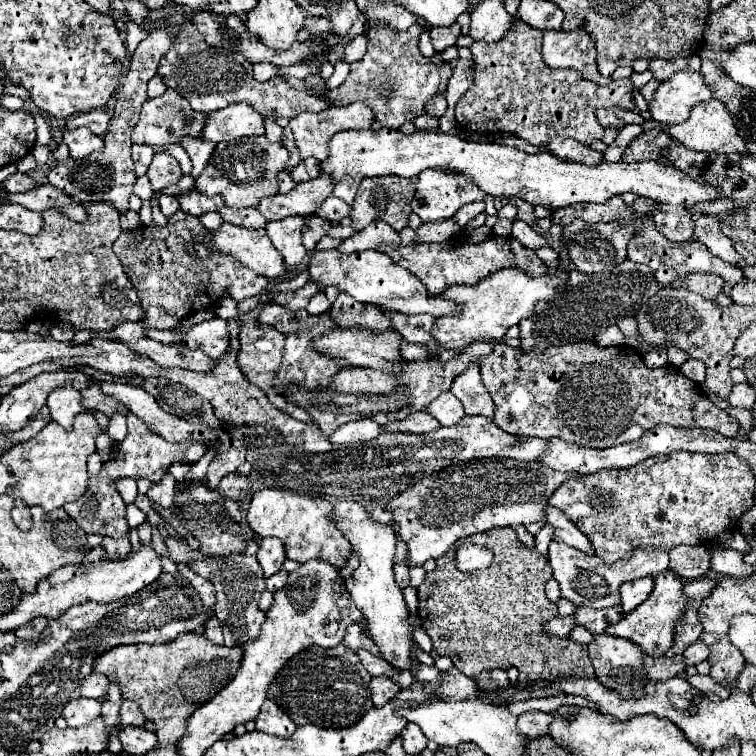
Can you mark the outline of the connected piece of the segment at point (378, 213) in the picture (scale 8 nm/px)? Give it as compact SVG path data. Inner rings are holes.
M382 176L382 178L364 178L360 182L360 188L356 192L356 202L350 212L352 226L356 230L366 228L374 220L384 220L388 222L396 232L408 226L408 216L410 216L410 202L414 198L414 188L416 188L416 178L398 178L398 176Z

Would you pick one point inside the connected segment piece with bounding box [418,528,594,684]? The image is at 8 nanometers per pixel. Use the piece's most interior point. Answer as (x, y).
(492, 618)

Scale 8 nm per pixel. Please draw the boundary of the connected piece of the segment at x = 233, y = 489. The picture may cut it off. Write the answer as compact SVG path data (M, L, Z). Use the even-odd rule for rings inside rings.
M230 474L230 476L226 476L226 478L220 482L218 492L224 494L224 496L234 498L234 500L242 506L242 504L246 502L246 498L248 498L248 488L250 488L248 478L242 478L242 476L238 476L238 474Z

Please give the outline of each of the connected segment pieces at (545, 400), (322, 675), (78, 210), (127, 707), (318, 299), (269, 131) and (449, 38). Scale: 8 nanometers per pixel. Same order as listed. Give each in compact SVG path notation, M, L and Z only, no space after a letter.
M496 342L494 344L494 354L492 356L486 356L486 358L480 358L480 372L482 372L482 382L486 386L486 390L490 392L492 400L494 400L494 422L504 430L504 432L510 432L510 434L524 434L524 436L538 436L538 438L562 438L566 442L574 442L578 446L588 446L588 448L610 448L610 446L618 446L618 444L624 444L624 442L632 442L632 440L638 440L646 430L658 426L658 424L670 424L670 426L676 426L676 428L706 428L706 430L714 430L714 432L720 432L722 436L726 438L736 438L738 436L738 430L740 430L740 424L736 418L728 416L724 410L720 410L708 396L704 396L704 392L700 392L698 384L688 380L676 366L662 366L662 368L656 368L656 370L650 370L644 366L642 362L642 354L630 346L612 346L612 348L602 348L602 346L596 346L594 342L576 342L576 344L566 344L566 346L554 346L554 348L548 348L544 352L532 352L532 354L526 354L526 352L520 352L520 348L512 348L504 342Z
M344 644L334 648L312 646L294 656L284 672L276 676L268 698L276 700L298 726L318 724L324 728L342 728L360 720L374 706L370 680L372 676L360 664L356 650Z
M44 184L44 186L36 186L30 192L24 194L8 194L8 200L4 200L8 204L20 204L24 208L36 210L36 212L44 212L44 210L56 210L56 212L64 212L64 216L68 216L70 220L76 222L84 222L88 220L86 208L72 200L70 196L66 196L62 190Z
M130 700L122 702L120 716L122 716L122 730L124 730L124 726L144 726L146 724L146 716L140 712L138 704L130 702Z
M318 292L310 302L310 312L320 314L320 312L326 312L326 310L328 310L328 298L324 296L324 292Z
M266 116L266 138L270 142L280 142L282 140L282 130L278 124L276 124L276 116Z
M452 24L448 28L432 28L432 44L436 48L436 52L442 52L448 46L454 46L458 36L460 36L460 26Z

